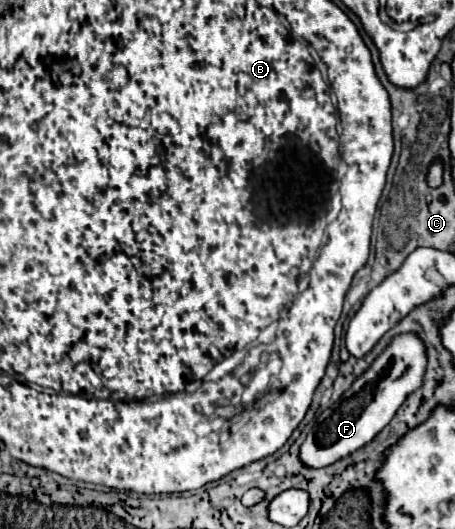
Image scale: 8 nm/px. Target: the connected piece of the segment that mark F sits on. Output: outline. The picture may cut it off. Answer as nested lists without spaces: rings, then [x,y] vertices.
[[[415,334],[397,336],[371,364],[371,368],[353,382],[343,398],[319,414],[315,426],[301,444],[301,462],[307,468],[325,468],[369,444],[391,422],[407,394],[421,386],[425,366],[427,358],[423,342]]]

